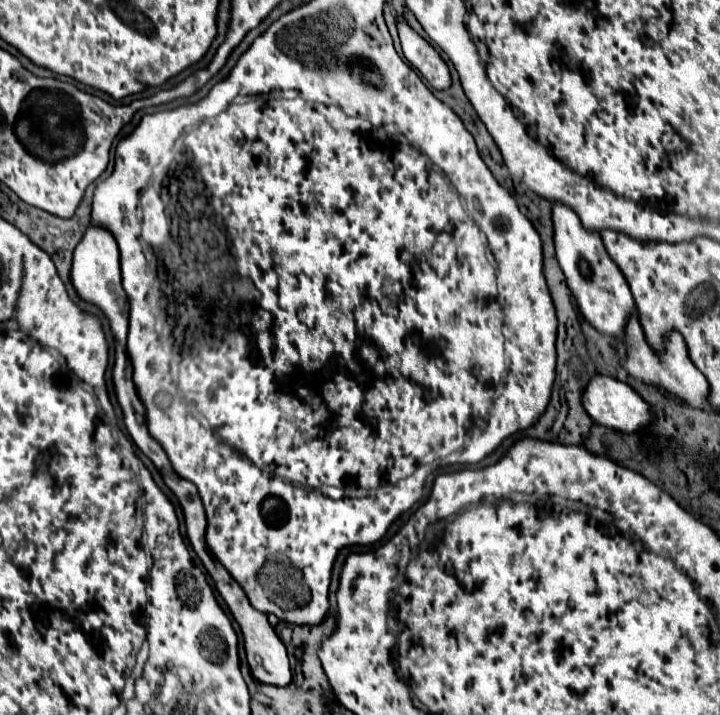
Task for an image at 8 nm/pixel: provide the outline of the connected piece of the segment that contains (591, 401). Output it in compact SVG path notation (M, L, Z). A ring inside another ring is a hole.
M601 374L593 376L593 380L585 388L583 406L597 424L615 428L625 434L639 432L639 428L647 428L647 424L651 424L651 408L647 408L647 402L635 390L631 390L631 386L619 382L611 376L601 376Z

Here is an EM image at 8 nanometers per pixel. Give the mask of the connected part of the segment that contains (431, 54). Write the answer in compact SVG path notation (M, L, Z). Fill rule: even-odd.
M397 16L397 24L405 58L421 72L421 76L433 88L437 90L451 88L451 72L443 56L431 46L427 38L423 38L411 26L407 26L407 20L403 20L403 16Z

